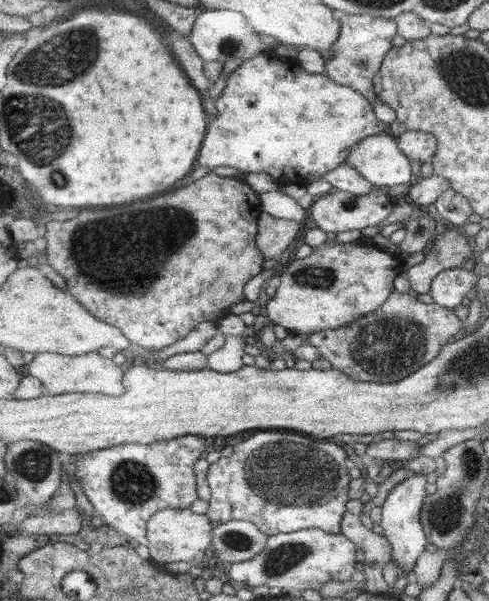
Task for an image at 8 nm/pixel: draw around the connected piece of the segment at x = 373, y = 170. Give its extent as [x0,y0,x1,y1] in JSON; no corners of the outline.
[342,132,416,189]

